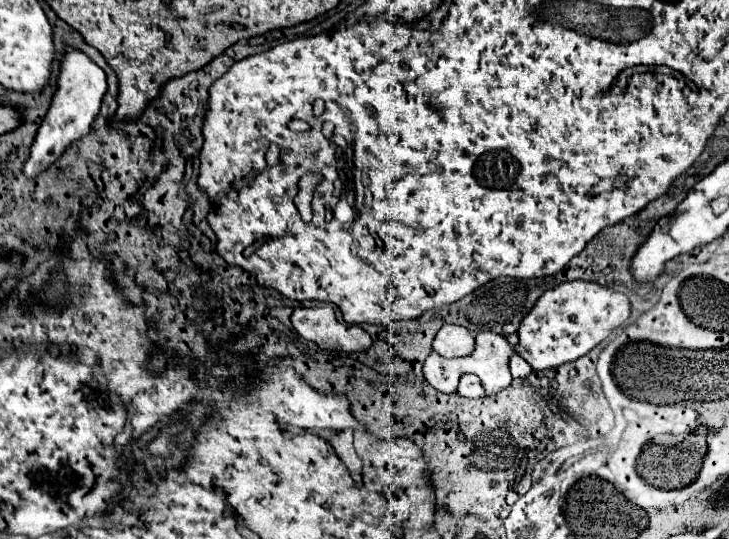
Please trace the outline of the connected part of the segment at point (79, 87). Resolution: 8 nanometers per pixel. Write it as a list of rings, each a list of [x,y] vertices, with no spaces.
[[[67,49],[63,63],[61,63],[61,75],[57,81],[59,89],[53,95],[53,103],[49,107],[49,113],[45,115],[39,133],[29,149],[29,157],[23,165],[23,175],[27,179],[35,179],[41,171],[45,171],[49,165],[53,165],[75,141],[83,139],[93,131],[93,123],[101,111],[101,99],[107,91],[107,79],[103,69],[99,69],[85,53]]]

